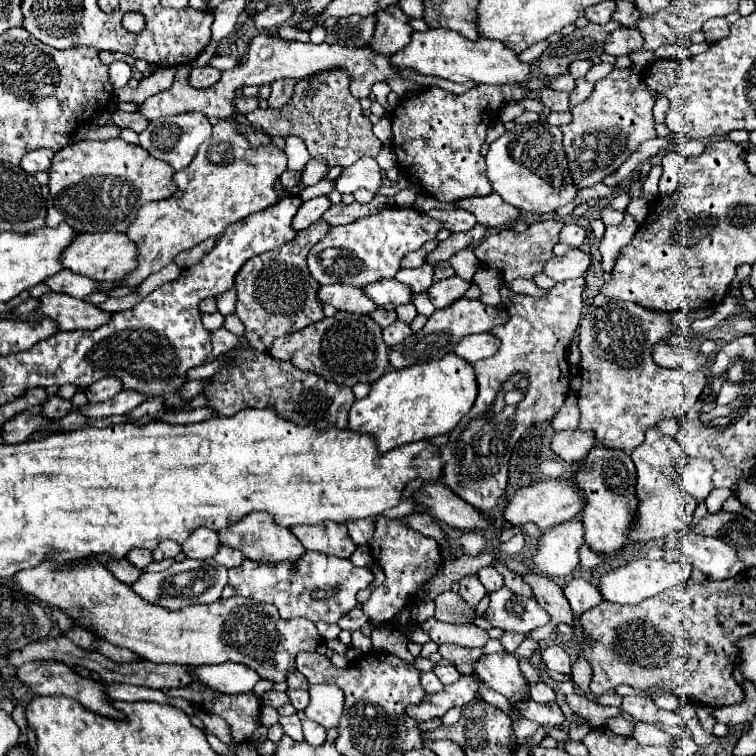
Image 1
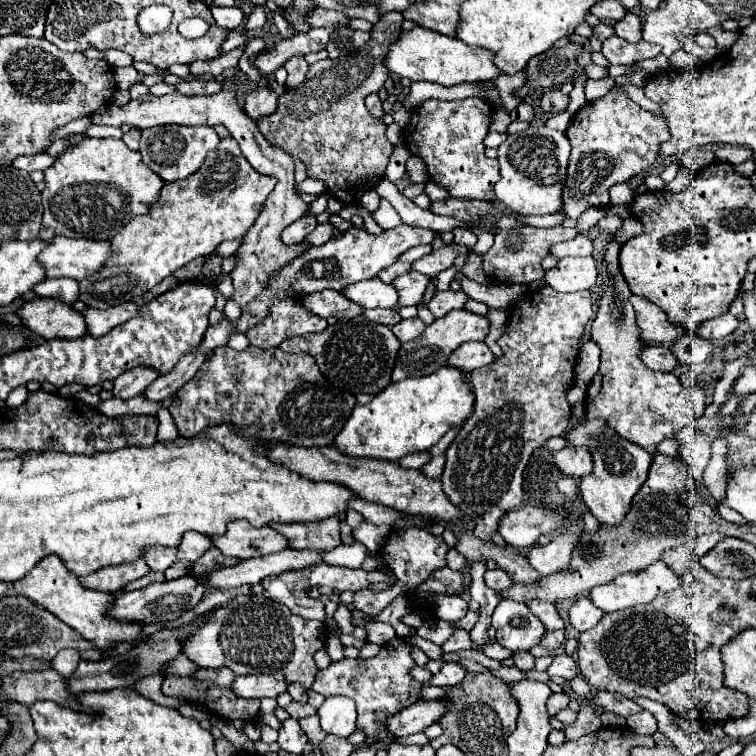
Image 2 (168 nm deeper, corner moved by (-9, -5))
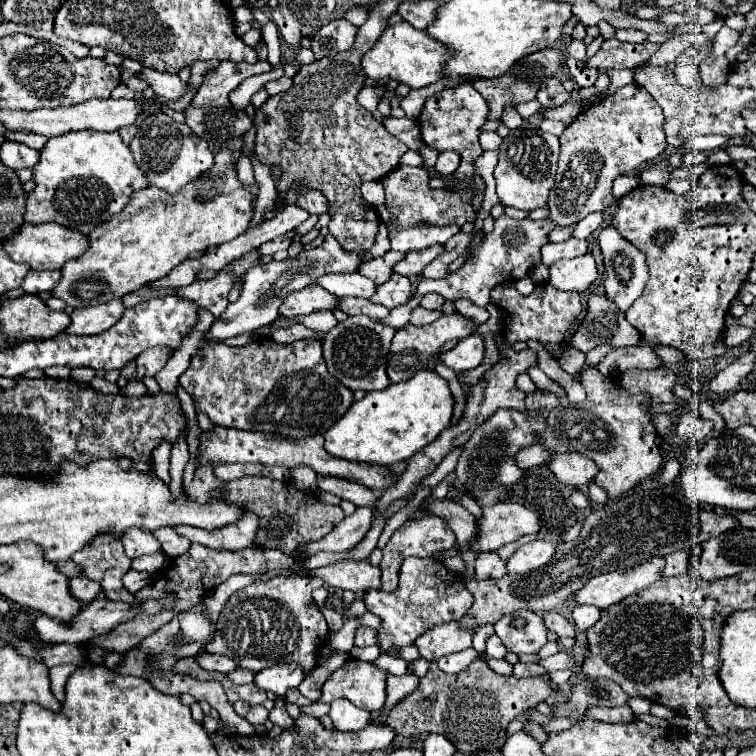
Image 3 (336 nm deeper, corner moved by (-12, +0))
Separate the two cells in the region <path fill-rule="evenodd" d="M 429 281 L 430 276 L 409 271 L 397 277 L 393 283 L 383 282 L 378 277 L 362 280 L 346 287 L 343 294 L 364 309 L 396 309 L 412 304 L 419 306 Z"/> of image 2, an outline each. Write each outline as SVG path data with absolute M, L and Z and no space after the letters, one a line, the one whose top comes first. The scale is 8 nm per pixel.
M409 271L409 273L397 277L393 281L393 286L397 288L399 293L397 308L411 306L412 304L419 306L429 281L430 276L425 276L425 274L417 271Z
M378 277L351 284L343 294L364 309L396 309L399 303L399 293L393 283L383 282Z

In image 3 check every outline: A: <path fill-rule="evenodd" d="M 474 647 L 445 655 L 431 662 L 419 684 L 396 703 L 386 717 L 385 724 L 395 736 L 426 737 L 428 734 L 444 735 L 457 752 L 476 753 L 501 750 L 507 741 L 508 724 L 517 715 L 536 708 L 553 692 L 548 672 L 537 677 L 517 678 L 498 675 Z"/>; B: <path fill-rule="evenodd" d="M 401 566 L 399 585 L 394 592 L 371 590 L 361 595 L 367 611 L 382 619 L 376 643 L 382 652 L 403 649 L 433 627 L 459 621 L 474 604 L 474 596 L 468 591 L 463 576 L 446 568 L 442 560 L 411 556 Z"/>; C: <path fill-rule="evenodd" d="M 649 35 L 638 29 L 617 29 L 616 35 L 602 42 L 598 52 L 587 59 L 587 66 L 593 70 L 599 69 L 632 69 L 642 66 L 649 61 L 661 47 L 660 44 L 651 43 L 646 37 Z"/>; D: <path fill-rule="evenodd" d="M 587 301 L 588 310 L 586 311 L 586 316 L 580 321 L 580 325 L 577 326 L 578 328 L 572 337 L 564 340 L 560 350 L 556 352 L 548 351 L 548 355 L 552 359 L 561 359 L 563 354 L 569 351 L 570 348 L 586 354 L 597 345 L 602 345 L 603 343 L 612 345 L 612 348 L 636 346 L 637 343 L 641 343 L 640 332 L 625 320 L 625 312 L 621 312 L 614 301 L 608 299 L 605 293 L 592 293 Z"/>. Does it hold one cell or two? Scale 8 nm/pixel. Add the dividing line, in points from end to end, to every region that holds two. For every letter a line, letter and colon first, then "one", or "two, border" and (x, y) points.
A: two, border (479, 658), (476, 658), (458, 673), (445, 672), (437, 665), (437, 662)
B: one
C: two, border (615, 35), (619, 40), (625, 42), (636, 43), (647, 40)
D: one

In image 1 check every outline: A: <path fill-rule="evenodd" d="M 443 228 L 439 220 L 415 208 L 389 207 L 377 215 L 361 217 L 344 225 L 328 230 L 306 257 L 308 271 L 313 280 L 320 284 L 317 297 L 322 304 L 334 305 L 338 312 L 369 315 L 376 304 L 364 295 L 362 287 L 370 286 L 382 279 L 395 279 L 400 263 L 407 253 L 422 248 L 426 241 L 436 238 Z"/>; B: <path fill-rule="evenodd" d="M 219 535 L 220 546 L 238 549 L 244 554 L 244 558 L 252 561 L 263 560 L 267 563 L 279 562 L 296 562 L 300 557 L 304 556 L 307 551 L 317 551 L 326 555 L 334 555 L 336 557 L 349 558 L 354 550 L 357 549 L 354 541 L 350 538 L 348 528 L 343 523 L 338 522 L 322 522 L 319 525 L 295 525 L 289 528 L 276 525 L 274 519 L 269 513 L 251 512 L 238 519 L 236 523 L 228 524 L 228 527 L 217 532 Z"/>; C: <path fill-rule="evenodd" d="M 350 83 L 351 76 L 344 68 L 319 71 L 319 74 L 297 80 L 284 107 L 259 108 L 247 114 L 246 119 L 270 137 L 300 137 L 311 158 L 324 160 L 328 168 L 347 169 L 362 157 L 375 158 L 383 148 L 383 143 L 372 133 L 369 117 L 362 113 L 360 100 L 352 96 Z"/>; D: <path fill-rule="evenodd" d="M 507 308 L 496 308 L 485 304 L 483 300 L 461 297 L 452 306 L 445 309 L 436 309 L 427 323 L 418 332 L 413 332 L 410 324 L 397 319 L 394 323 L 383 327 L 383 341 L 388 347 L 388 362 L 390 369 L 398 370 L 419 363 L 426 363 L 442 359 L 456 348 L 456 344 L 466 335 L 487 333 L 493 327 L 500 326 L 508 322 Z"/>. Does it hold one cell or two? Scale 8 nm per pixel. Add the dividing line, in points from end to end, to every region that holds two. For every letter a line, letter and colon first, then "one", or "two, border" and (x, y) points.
A: two, border (320, 286), (322, 284), (341, 282), (360, 288)
B: two, border (289, 528), (297, 540), (306, 552)
C: one
D: two, border (413, 332), (401, 342), (388, 348)

